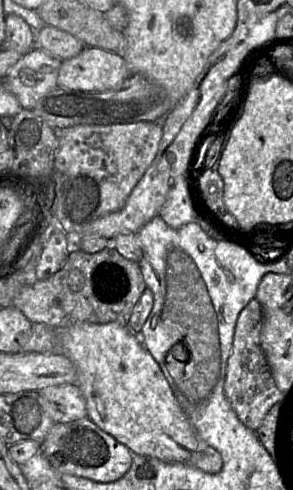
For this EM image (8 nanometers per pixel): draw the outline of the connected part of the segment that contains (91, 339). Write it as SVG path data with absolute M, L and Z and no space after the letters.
M81 322L54 328L59 330L63 354L76 367L76 384L85 398L88 417L99 428L127 446L133 454L152 456L166 462L186 463L210 474L222 469L221 454L199 438L173 394L160 365L144 346L139 334L119 322Z

